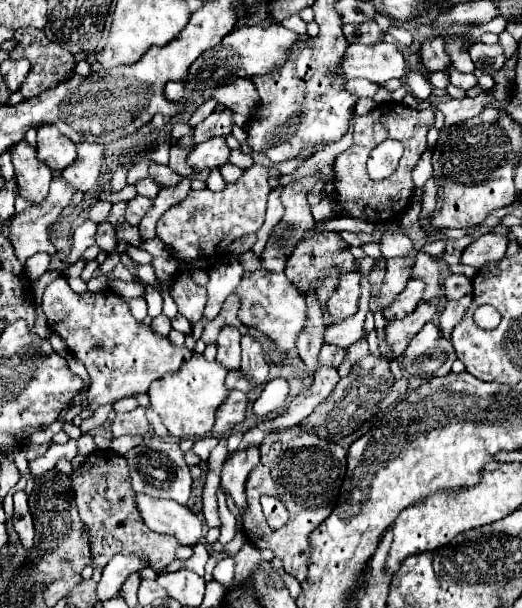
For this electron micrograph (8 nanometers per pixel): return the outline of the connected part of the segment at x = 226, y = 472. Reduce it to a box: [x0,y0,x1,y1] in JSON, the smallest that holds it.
[220,448,260,514]

